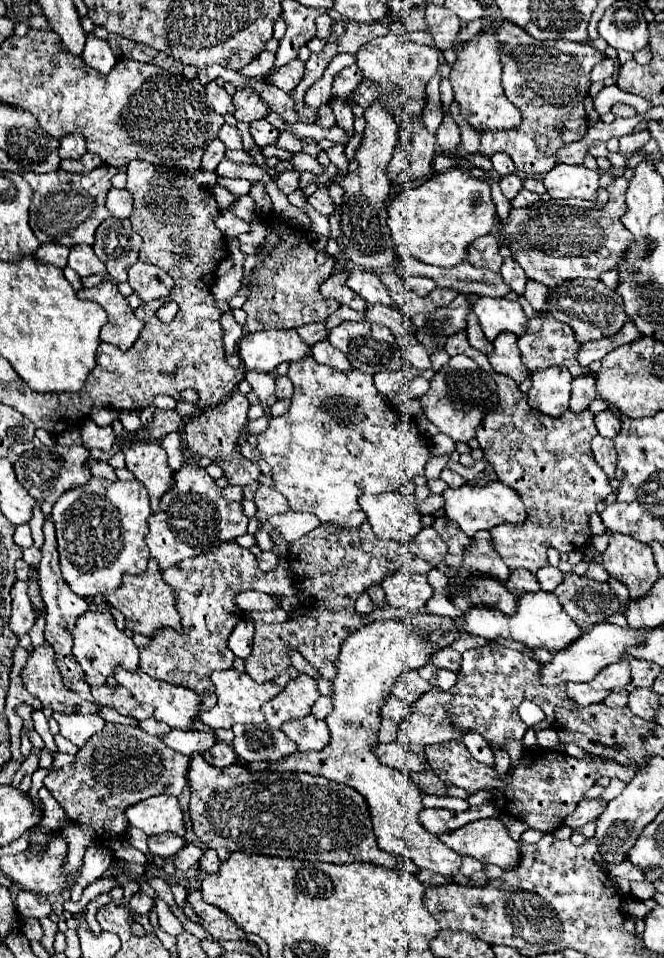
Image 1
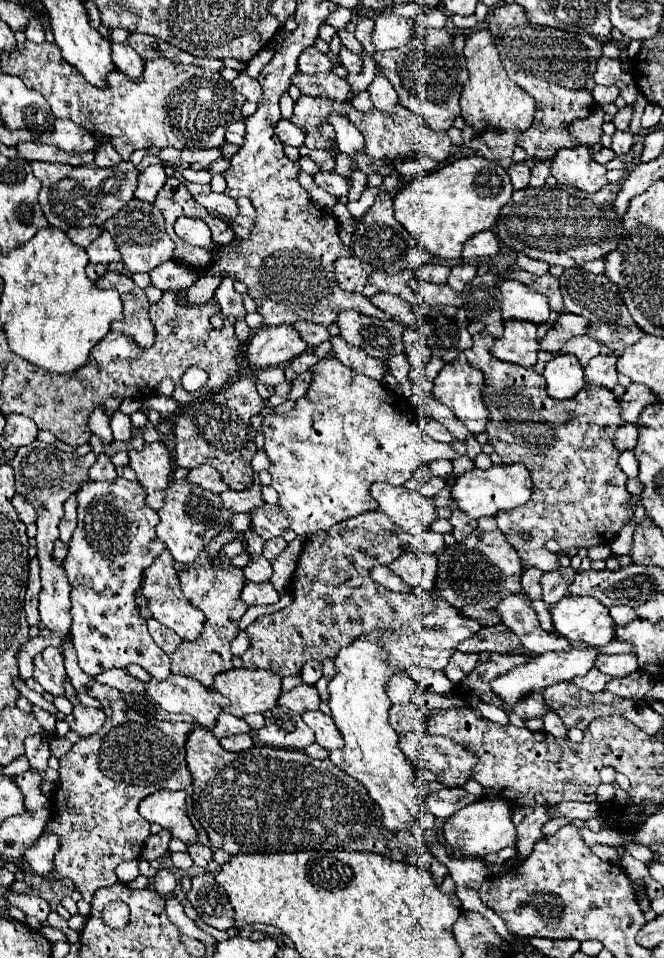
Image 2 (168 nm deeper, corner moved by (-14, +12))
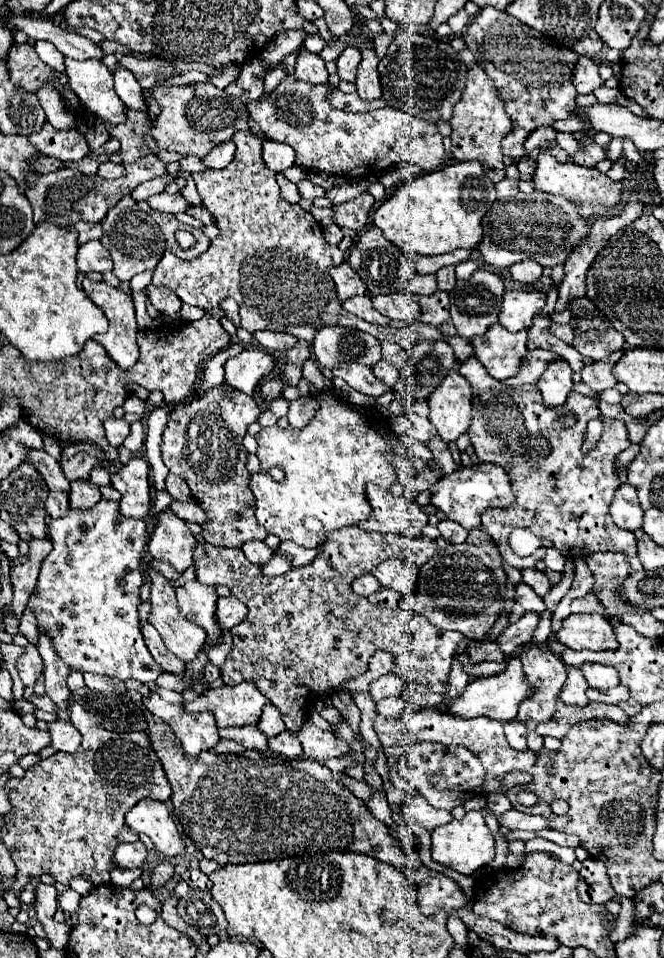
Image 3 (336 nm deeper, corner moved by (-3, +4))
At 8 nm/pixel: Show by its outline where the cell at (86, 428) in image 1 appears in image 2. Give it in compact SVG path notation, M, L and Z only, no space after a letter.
M114 412L112 414L112 432L114 432L114 440L130 440L132 436L132 422L124 412Z

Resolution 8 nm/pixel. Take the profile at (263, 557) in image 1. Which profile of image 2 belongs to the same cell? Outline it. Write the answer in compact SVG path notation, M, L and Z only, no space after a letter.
M270 538L270 540L266 540L262 554L272 562L276 558L276 554L280 554L280 550L284 550L284 546L288 546L288 542L284 538Z

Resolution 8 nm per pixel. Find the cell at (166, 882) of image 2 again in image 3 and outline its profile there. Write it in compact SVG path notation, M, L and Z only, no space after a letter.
M163 860L161 864L157 864L157 868L153 870L153 874L151 874L151 890L153 892L159 892L159 888L173 876L173 864L171 862L167 862L167 860Z

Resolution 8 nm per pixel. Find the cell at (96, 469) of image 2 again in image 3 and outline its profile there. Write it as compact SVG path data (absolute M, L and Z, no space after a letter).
M77 480L71 484L71 490L69 490L71 508L89 508L99 500L101 500L99 488L89 480Z

